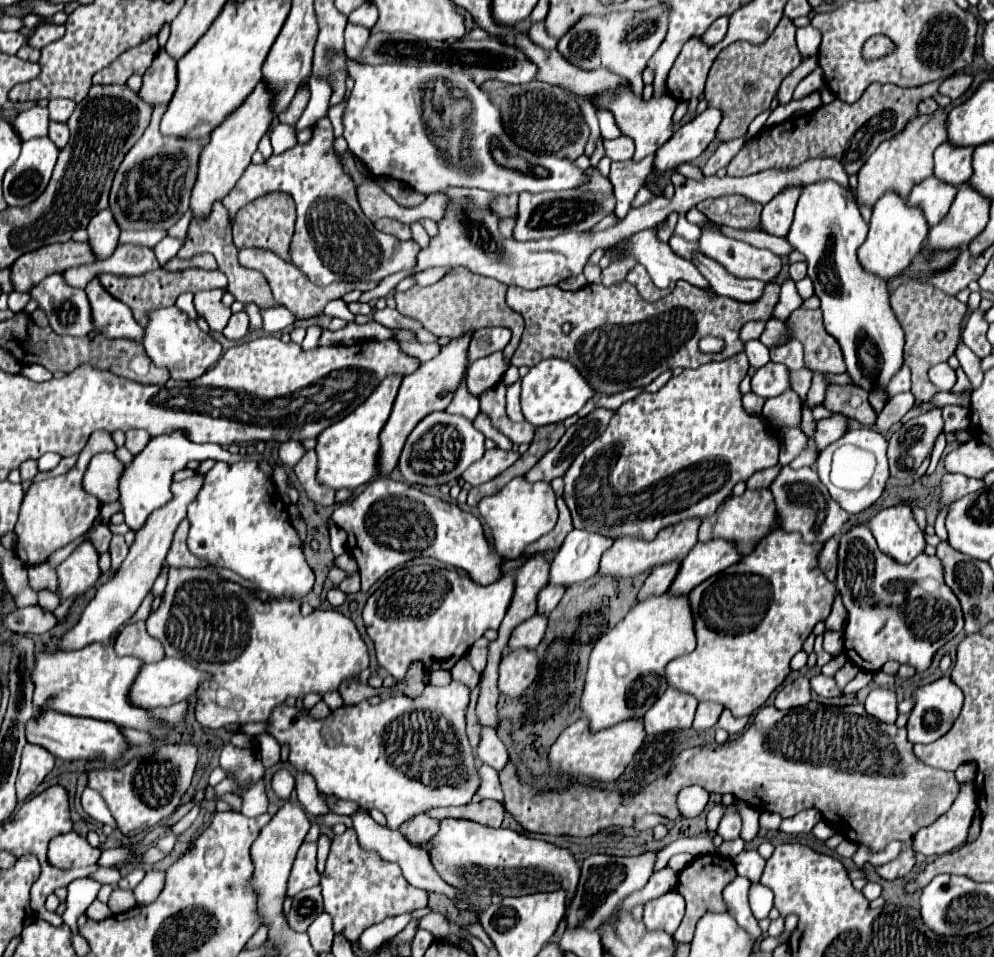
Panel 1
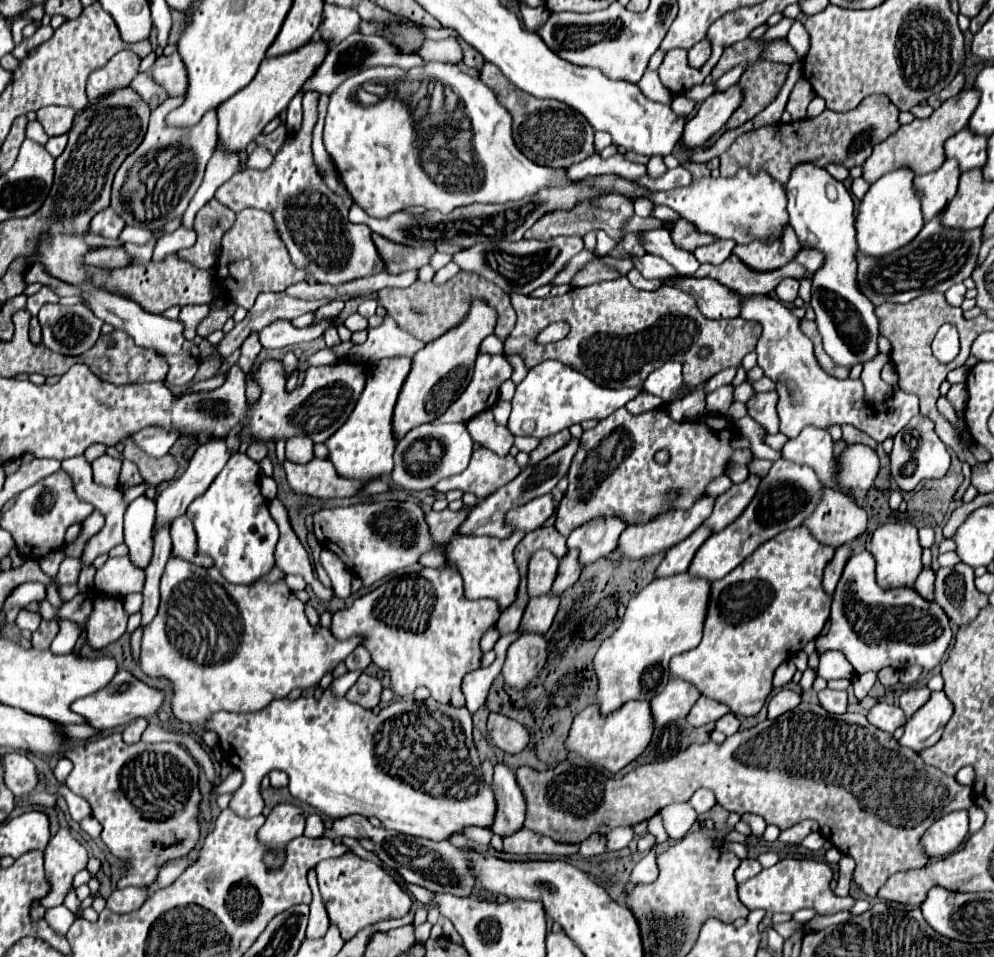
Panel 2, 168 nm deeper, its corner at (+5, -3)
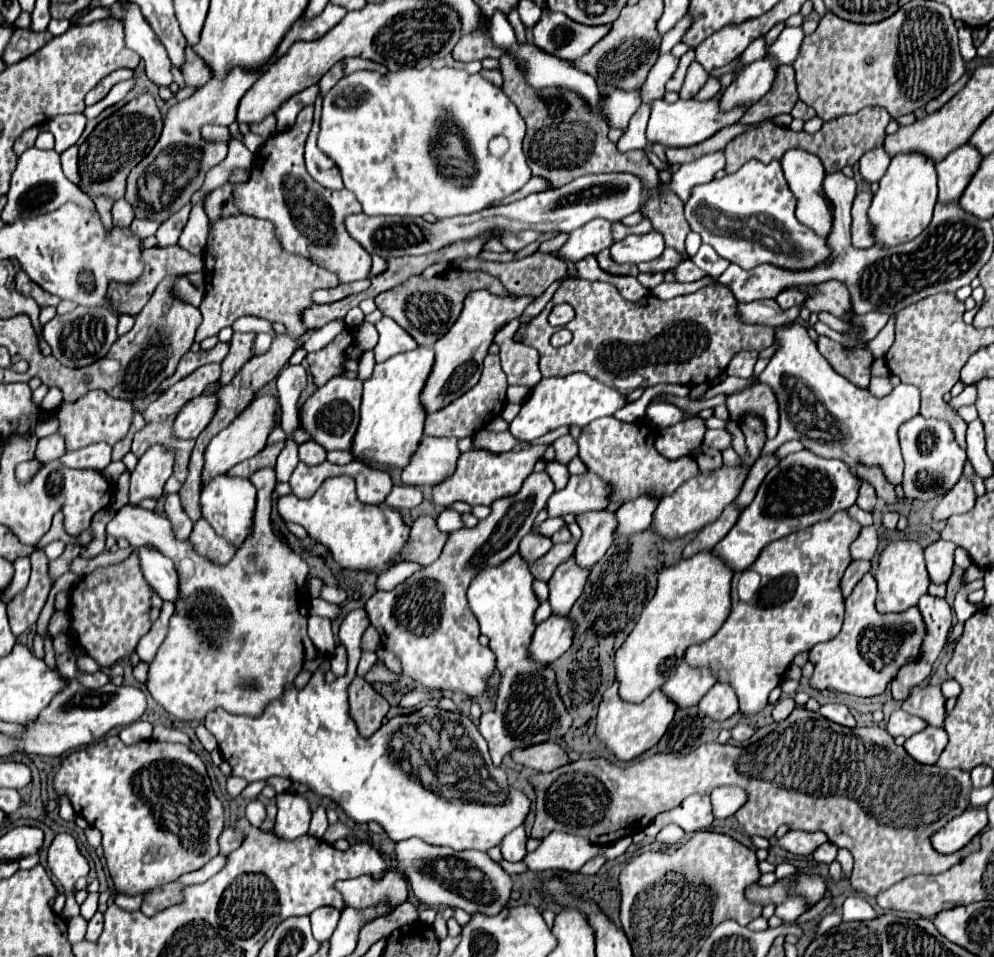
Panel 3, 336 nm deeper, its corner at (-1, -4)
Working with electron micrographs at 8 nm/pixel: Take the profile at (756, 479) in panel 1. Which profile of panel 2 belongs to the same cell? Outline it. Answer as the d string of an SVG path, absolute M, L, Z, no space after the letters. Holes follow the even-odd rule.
M730 464L726 470L726 475L732 480L733 483L738 484L745 481L750 472L747 466L737 464ZM747 476L747 478L745 478Z

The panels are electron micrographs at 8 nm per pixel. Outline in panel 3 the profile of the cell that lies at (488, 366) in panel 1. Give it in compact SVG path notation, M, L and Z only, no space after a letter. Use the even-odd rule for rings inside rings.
M487 355L479 383L473 389L469 389L463 397L453 401L451 405L443 407L437 413L427 415L425 435L433 435L433 437L453 435L453 437L461 437L461 439L473 437L479 429L483 429L489 421L493 421L493 417L499 417L499 413L505 407L505 391L507 391L507 375L501 369L499 355Z

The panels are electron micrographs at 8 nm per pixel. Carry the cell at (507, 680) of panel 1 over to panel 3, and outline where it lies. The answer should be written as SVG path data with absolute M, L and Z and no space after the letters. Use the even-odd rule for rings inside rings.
M551 615L547 621L537 625L529 643L529 659L549 665L571 647L571 639L573 625L569 623L569 619Z

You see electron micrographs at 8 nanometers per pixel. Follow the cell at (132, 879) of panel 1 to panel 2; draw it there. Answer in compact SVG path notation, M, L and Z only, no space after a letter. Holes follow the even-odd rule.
M111 732L87 746L77 746L73 750L67 750L63 756L73 762L73 770L65 780L67 788L89 802L93 818L97 818L103 826L101 840L114 856L126 863L127 870L117 882L117 888L153 884L157 880L159 868L165 862L187 856L195 848L201 834L201 826L199 826L201 792L197 784L199 766L185 748L173 742L167 742L167 752L161 752L161 748L145 742L137 742L129 746L121 740L121 732Z

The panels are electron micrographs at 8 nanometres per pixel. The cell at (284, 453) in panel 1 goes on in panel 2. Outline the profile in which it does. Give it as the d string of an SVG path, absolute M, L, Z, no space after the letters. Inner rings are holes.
M293 436L287 440L287 458L293 462L313 460L313 440L307 436Z

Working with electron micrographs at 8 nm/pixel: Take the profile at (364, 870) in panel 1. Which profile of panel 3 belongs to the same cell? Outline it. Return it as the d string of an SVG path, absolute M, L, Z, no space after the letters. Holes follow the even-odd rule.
M385 871L379 879L365 875L337 881L337 891L343 895L345 907L355 909L369 909L381 901L389 901L389 907L395 909L407 901L407 881L397 871Z

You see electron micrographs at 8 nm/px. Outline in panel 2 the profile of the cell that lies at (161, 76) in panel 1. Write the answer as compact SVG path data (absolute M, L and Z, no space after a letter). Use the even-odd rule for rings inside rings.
M179 52L159 56L151 68L151 76L169 92L169 96L183 96L187 92L187 70Z

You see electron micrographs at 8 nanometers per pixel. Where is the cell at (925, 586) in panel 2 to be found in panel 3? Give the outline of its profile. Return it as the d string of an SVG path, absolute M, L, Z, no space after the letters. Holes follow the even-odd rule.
M925 593L925 597L921 597L919 609L927 625L927 637L923 643L921 657L927 659L929 663L935 663L935 659L939 657L949 637L953 613L951 613L949 603L943 597L935 597L931 593Z

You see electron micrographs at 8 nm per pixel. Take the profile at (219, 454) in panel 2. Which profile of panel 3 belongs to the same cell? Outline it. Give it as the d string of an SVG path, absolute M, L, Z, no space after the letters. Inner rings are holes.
M263 395L257 397L229 427L225 427L223 431L219 431L207 445L205 449L205 465L203 465L203 485L213 481L213 477L217 477L219 473L229 471L231 467L235 467L237 463L257 455L267 441L267 435L273 429L273 421L275 421L275 411L277 411L277 401L271 395Z

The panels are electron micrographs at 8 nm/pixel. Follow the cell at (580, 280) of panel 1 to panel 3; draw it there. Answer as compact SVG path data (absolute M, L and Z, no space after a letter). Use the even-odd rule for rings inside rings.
M471 291L465 299L465 307L453 327L435 343L435 363L427 377L425 389L421 391L421 405L425 405L425 413L443 409L453 403L457 397L467 393L481 375L483 359L493 343L495 333L507 325L511 319L519 317L525 307L533 301L533 297L495 297L489 291Z

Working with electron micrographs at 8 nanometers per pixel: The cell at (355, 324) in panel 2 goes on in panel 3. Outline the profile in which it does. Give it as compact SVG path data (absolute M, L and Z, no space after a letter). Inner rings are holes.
M363 323L363 325L355 327L355 329L353 329L353 339L355 339L355 345L357 345L361 351L373 349L375 343L377 343L377 329L375 329L375 325Z

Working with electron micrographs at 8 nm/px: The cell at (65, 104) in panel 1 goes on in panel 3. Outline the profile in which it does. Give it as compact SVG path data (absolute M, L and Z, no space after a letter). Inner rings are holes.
M69 113L69 115L59 115L47 121L49 131L55 135L55 151L63 153L67 147L75 145L77 139L81 137L85 129L85 115L83 113Z

